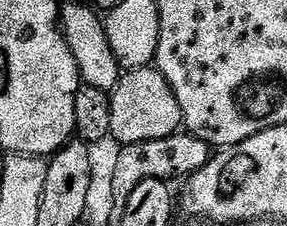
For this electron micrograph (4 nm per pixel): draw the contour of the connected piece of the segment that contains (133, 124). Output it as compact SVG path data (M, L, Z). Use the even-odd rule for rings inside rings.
M156 67L128 69L122 75L120 82L114 86L109 101L111 102L111 130L109 135L114 141L118 140L118 145L124 146L135 142L151 142L155 138L167 138L174 135L182 127L183 121L179 102L167 82L167 78L163 78L163 74L157 71Z

